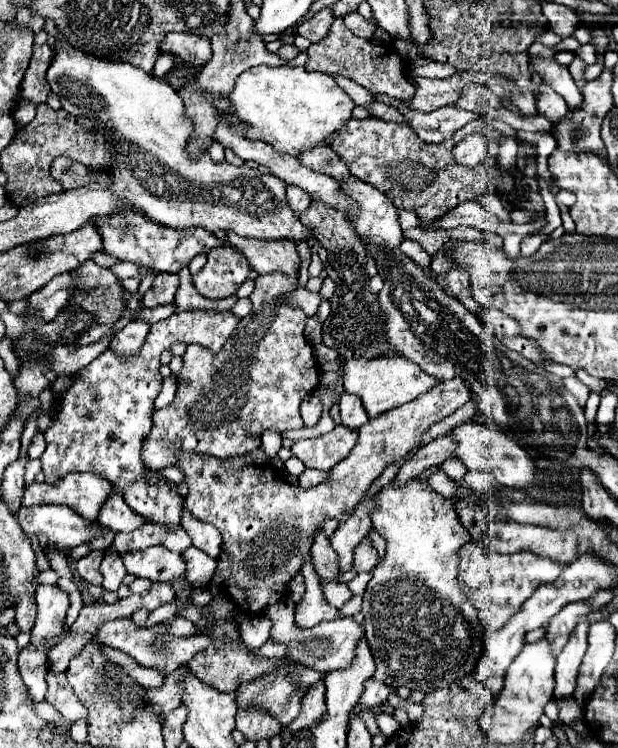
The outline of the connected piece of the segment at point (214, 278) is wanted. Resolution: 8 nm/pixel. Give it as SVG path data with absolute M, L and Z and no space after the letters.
M226 242L210 250L206 266L192 278L192 284L206 298L226 298L242 286L250 270L246 256Z

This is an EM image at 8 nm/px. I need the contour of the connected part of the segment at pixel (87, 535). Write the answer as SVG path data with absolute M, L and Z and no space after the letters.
M66 506L20 508L16 512L16 520L26 536L44 534L48 544L58 550L76 548L104 532L98 522L90 522Z

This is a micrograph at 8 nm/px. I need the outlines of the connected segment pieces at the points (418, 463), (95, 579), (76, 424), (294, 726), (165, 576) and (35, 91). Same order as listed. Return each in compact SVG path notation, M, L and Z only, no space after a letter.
M444 434L444 436L436 438L436 440L432 440L428 446L420 448L418 454L414 454L408 462L404 462L404 466L400 468L400 472L396 474L394 480L400 482L400 484L404 484L404 482L416 478L426 468L442 464L446 458L450 458L452 450L454 450L454 442L452 442L450 434Z
M94 550L86 558L80 558L76 562L76 574L80 576L80 580L90 582L94 586L100 586L102 584L102 574L100 574L98 568L100 568L102 558L104 558L104 554L98 552L98 550Z
M208 310L176 312L170 318L152 324L146 342L136 356L120 358L114 350L106 350L96 360L92 360L86 368L82 368L74 376L74 382L70 384L70 388L58 396L58 406L54 406L56 412L52 412L52 424L44 432L46 450L40 458L40 462L42 462L42 472L46 474L46 484L56 484L58 480L62 480L66 474L72 474L72 472L96 472L96 474L108 478L116 488L122 488L120 492L122 492L126 504L136 514L142 514L156 524L164 524L168 528L178 528L180 512L184 508L182 506L184 500L178 494L178 488L174 484L170 484L166 478L148 482L148 474L152 470L140 458L142 442L146 440L146 434L150 434L150 428L152 428L154 400L162 388L160 354L164 350L168 350L174 342L202 344L202 346L210 348L212 352L216 352L216 350L220 352L220 348L230 338L230 334L238 326L238 322L240 322L240 318L232 312L216 312L216 310L212 310L212 312L208 312Z
M314 684L308 694L302 700L302 710L298 714L298 718L288 726L290 732L298 732L304 728L314 726L316 722L320 722L326 714L326 700L324 700L324 684Z
M162 546L130 552L122 556L128 574L142 576L156 582L170 582L176 576L184 576L186 564L178 552L170 552Z
M34 44L34 54L32 54L30 66L24 74L24 80L22 80L22 96L34 104L46 102L46 98L50 94L50 86L46 82L46 70L50 66L50 58L54 58L52 46Z

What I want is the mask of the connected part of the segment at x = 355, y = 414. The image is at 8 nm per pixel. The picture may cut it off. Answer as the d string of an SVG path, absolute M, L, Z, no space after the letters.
M342 392L338 406L340 406L340 414L342 414L342 424L346 428L356 430L356 428L364 426L368 422L368 418L370 418L366 414L366 410L362 410L362 402L358 402L358 398L354 398L352 394Z

